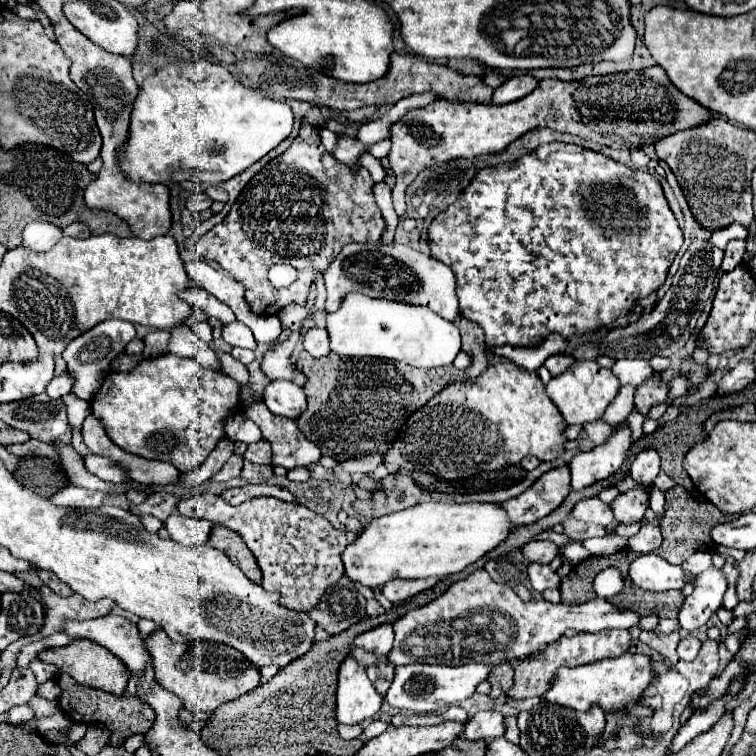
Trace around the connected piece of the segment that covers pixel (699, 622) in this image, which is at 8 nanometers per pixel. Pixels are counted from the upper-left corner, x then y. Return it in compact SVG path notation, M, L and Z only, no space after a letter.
M710 567L696 579L694 593L686 597L678 613L678 623L684 631L694 631L706 625L706 621L722 605L722 595L726 591L726 577L722 569Z

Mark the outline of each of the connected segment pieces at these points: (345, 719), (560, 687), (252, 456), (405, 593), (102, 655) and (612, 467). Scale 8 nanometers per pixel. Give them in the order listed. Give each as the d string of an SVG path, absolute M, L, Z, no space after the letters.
M348 657L338 671L336 689L336 721L344 725L356 725L372 719L382 705L382 695L376 693L366 669L360 667L354 657Z
M626 653L622 657L616 657L614 661L602 659L580 667L562 667L554 675L554 681L550 689L546 691L546 701L558 703L576 711L588 711L590 705L600 705L604 711L620 711L628 701L636 701L642 697L644 689L652 681L652 667L650 657L646 655L632 655Z
M260 439L254 445L248 445L246 453L242 455L246 461L250 463L262 463L262 465L270 465L270 457L264 457L264 439Z
M426 577L426 579L414 579L414 581L406 581L406 579L392 579L382 587L382 593L386 595L386 599L390 599L392 603L402 603L408 597L418 595L420 591L426 591L430 587L434 587L434 583L438 581L438 577Z
M74 639L70 645L62 647L62 649L44 649L42 653L38 653L38 659L44 663L56 665L60 671L68 673L72 679L76 679L82 685L98 687L98 689L114 693L114 695L124 693L128 677L130 677L126 665L120 659L116 659L108 649L104 649L98 643L88 641L88 639Z
M628 421L622 423L620 429L606 439L604 445L596 445L586 453L578 453L570 461L572 469L572 489L584 489L600 479L610 477L624 463L628 449L632 445L632 431Z

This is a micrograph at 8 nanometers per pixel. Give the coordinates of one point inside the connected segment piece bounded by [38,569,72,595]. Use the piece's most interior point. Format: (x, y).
(50, 579)

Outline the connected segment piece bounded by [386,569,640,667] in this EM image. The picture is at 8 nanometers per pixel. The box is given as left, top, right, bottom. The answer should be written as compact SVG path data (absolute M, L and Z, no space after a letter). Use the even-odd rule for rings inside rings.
M480 569L468 575L464 581L452 583L452 587L442 593L432 603L420 607L420 611L410 609L406 615L402 615L398 621L394 621L394 647L388 653L388 663L398 665L410 665L410 663L440 663L440 665L464 665L468 661L480 661L490 665L500 663L514 663L522 657L526 657L530 651L544 649L548 643L562 637L566 631L584 631L584 633L598 633L602 629L630 629L638 627L640 615L634 611L618 609L616 605L608 603L602 597L596 597L582 605L552 605L548 601L522 601L512 587L506 583L496 583L490 579L490 575ZM434 637L438 641L438 647L426 647L426 639Z

